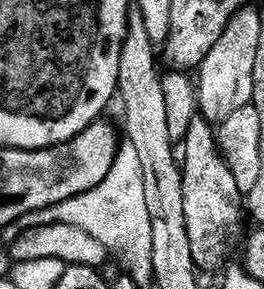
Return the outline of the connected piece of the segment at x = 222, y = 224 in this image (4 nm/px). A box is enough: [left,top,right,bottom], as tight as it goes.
[181,114,245,273]

